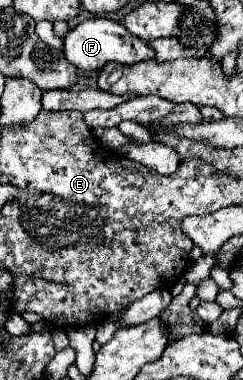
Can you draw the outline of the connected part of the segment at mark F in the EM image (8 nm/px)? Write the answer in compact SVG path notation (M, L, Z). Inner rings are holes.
M91 18L77 24L65 36L65 58L83 72L99 72L107 62L119 64L137 64L143 60L153 60L153 48L141 38L133 36L123 24L107 20L107 18Z

